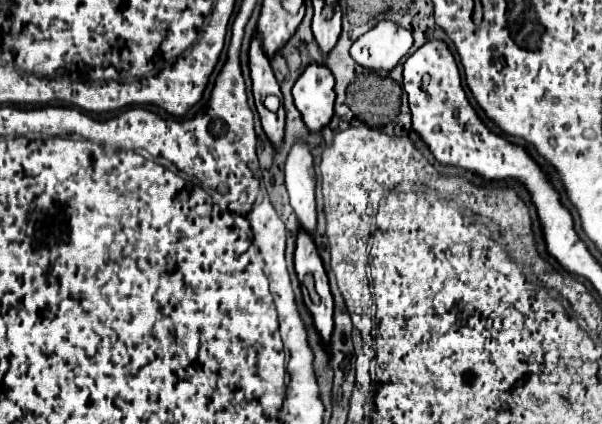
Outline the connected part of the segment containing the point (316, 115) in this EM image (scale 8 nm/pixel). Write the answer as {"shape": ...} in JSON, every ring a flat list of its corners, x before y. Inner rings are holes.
{"shape":[[309,64,299,80,293,86,295,106,301,112,303,120,307,122,309,130,317,132,329,124,333,118,333,74,323,64]]}

